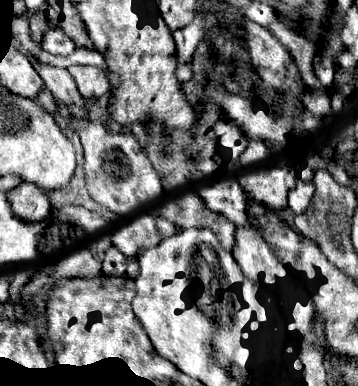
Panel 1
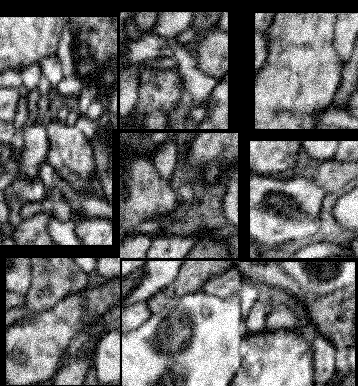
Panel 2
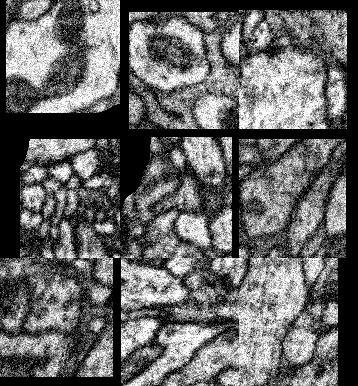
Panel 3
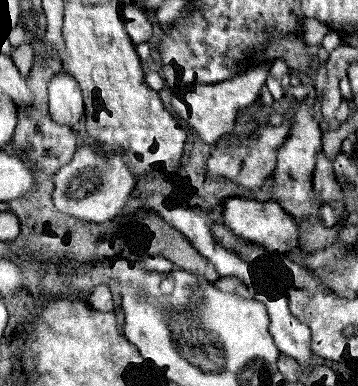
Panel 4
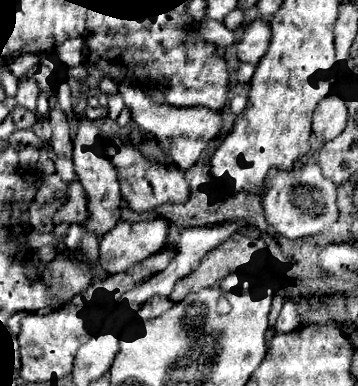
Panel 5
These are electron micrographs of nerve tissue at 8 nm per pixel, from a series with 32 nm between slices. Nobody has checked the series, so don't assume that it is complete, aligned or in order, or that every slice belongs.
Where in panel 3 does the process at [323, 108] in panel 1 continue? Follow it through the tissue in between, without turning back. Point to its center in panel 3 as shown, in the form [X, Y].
[108, 228]

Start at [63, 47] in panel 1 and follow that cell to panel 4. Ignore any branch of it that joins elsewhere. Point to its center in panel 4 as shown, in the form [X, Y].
[23, 56]

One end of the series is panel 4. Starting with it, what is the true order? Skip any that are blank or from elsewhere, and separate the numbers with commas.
4, 5, 3, 2, 1

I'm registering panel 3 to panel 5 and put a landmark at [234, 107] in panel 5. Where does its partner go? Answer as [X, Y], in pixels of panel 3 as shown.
[94, 326]

